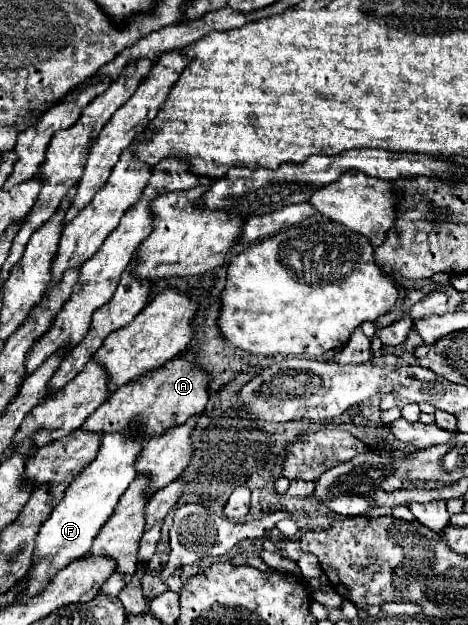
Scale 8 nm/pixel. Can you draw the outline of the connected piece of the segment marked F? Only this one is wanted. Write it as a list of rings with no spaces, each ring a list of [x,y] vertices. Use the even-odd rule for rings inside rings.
[[[110,432],[102,438],[98,456],[94,462],[90,462],[80,476],[74,478],[74,482],[68,486],[64,498],[54,508],[52,516],[42,524],[40,534],[36,538],[36,550],[32,558],[30,568],[30,582],[28,588],[18,594],[16,602],[34,596],[42,592],[50,576],[54,576],[58,570],[62,570],[68,562],[80,558],[86,554],[92,546],[92,540],[100,532],[100,528],[110,520],[112,512],[116,510],[116,504],[122,496],[122,492],[128,488],[128,484],[136,478],[136,458],[142,452],[142,442],[132,440],[132,436],[120,436],[120,432]]]

